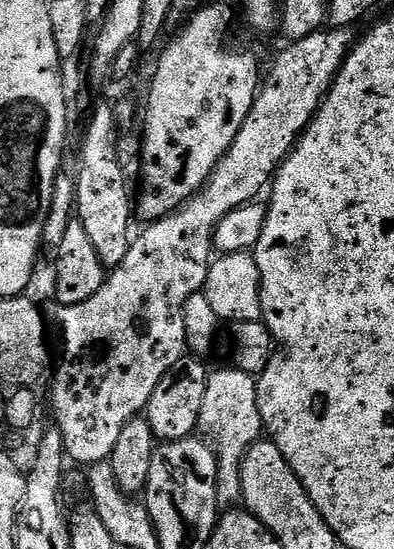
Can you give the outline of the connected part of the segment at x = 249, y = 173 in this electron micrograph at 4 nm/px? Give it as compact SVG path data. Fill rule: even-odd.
M321 29L312 32L303 40L287 42L286 48L279 53L274 59L274 64L270 67L270 72L265 72L264 86L259 90L258 95L254 98L252 109L248 113L248 117L244 121L244 125L240 129L240 133L236 133L236 141L232 141L232 145L228 149L228 153L218 162L214 172L208 177L206 186L198 192L197 195L191 197L186 204L179 207L172 215L166 215L163 219L157 219L146 225L142 232L137 232L136 238L131 242L128 249L128 257L124 257L124 261L116 268L113 268L107 274L106 281L100 285L100 289L96 289L96 293L92 293L92 297L88 297L88 301L82 301L76 305L64 305L57 301L51 302L50 308L45 308L44 315L51 324L54 323L58 327L62 327L62 360L58 363L58 372L54 375L54 384L50 387L50 397L48 396L48 411L52 416L53 426L60 429L60 437L64 441L64 449L66 450L66 458L71 464L84 463L91 465L109 460L110 454L119 440L120 433L124 427L133 419L139 418L145 412L148 401L152 401L152 393L156 393L156 385L160 385L160 377L164 377L164 373L168 373L168 369L172 369L172 365L176 365L176 361L187 358L188 350L185 337L185 305L193 294L201 292L209 275L209 269L212 264L212 256L210 253L214 248L214 231L217 225L228 213L232 213L237 207L245 207L247 204L253 204L258 194L262 190L271 186L274 178L274 172L281 167L287 155L294 150L294 144L302 137L307 125L314 119L314 115L318 111L318 106L322 104L322 100L326 98L326 94L330 92L330 86L334 84L334 78L338 76L338 70L342 68L342 62L346 60L346 54L356 42L355 32L350 29Z

